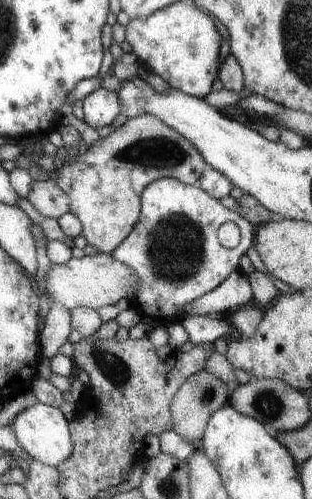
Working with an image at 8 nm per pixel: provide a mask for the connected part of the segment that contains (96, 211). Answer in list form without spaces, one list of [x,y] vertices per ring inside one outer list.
[[[147,114],[128,118],[107,137],[84,146],[85,153],[70,157],[68,163],[63,162],[63,166],[56,169],[55,185],[68,197],[69,212],[80,221],[86,244],[102,254],[109,255],[131,233],[139,213],[140,195],[146,185],[159,178],[173,178],[182,184],[195,185],[208,169],[198,149],[188,139]]]

